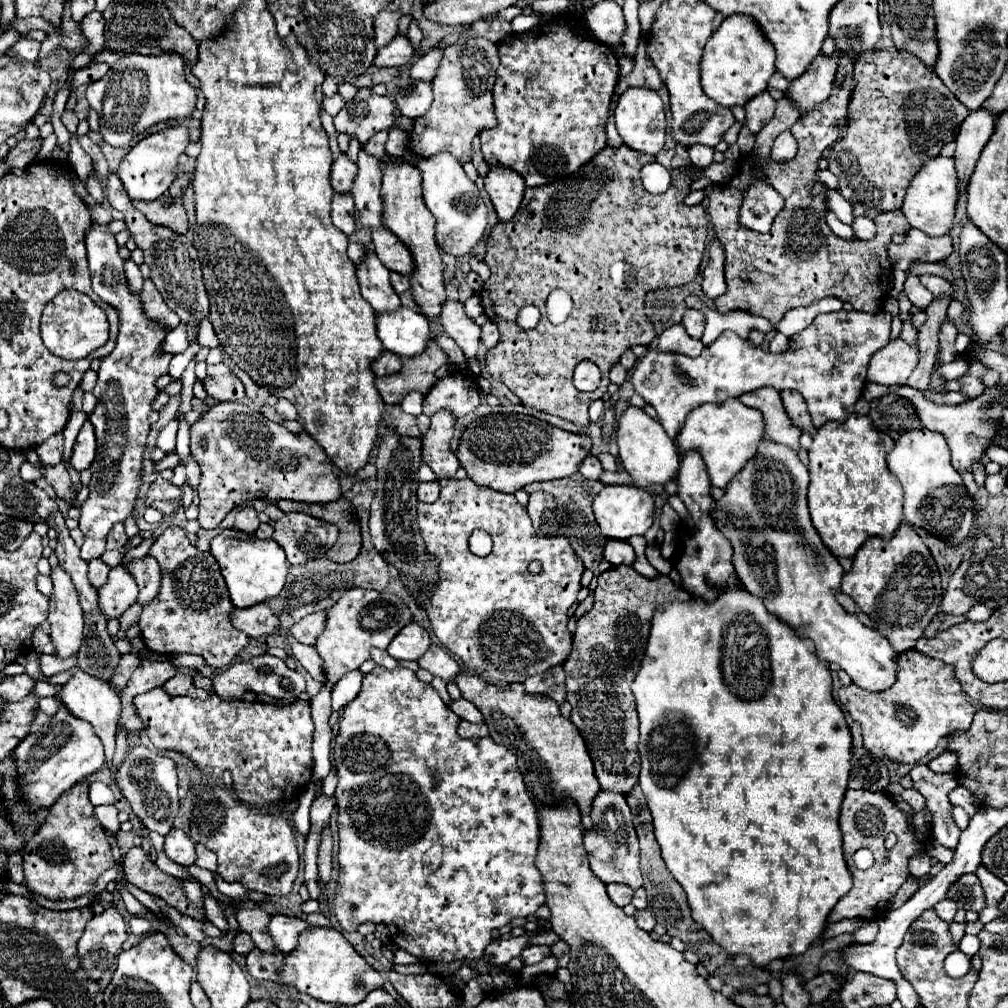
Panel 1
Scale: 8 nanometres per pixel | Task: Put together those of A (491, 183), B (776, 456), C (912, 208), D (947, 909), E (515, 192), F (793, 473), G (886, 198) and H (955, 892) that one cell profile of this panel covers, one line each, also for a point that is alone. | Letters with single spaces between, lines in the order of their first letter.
A E
B F
C
D
G
H

